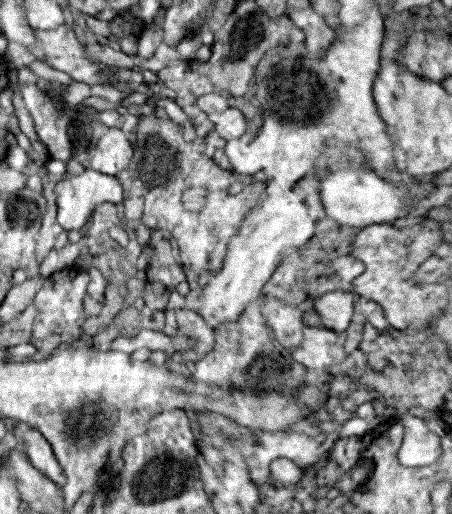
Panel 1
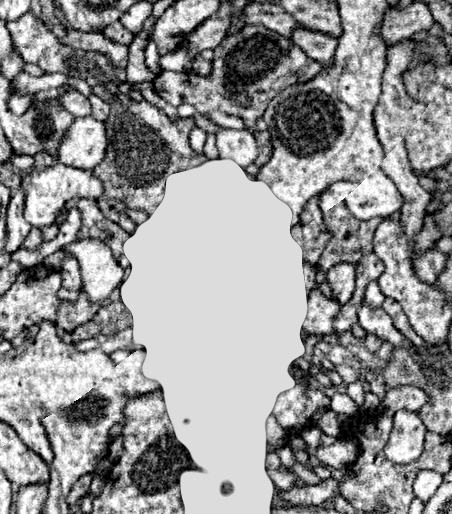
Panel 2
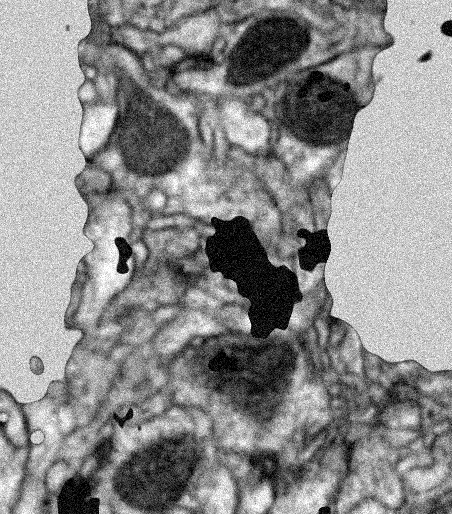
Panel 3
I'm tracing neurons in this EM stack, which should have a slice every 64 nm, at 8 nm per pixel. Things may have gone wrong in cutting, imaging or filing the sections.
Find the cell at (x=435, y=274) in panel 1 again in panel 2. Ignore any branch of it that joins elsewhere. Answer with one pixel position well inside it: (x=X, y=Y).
(x=428, y=265)

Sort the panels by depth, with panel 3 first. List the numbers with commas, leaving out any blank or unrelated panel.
3, 2, 1

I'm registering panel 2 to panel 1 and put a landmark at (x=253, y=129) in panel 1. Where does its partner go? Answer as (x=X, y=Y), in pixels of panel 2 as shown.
(x=266, y=155)

